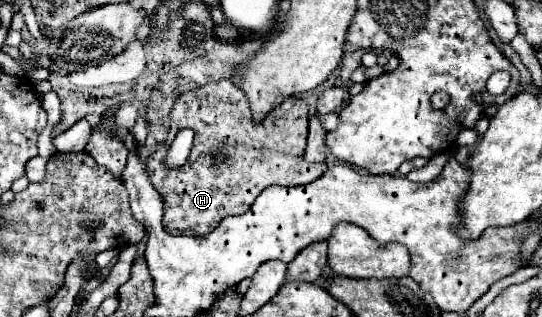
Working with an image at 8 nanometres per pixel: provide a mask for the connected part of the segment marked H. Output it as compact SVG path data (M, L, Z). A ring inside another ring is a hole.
M231 79L183 93L171 109L169 137L147 157L149 179L165 201L163 225L167 229L207 235L223 217L247 213L257 195L271 185L297 187L317 181L327 171L327 163L309 163L303 157L307 147L307 113L307 101L291 95L263 123L255 123L247 97ZM185 127L195 131L191 155L179 169L169 169L165 157L175 135ZM217 153L225 155L221 163L215 161Z

